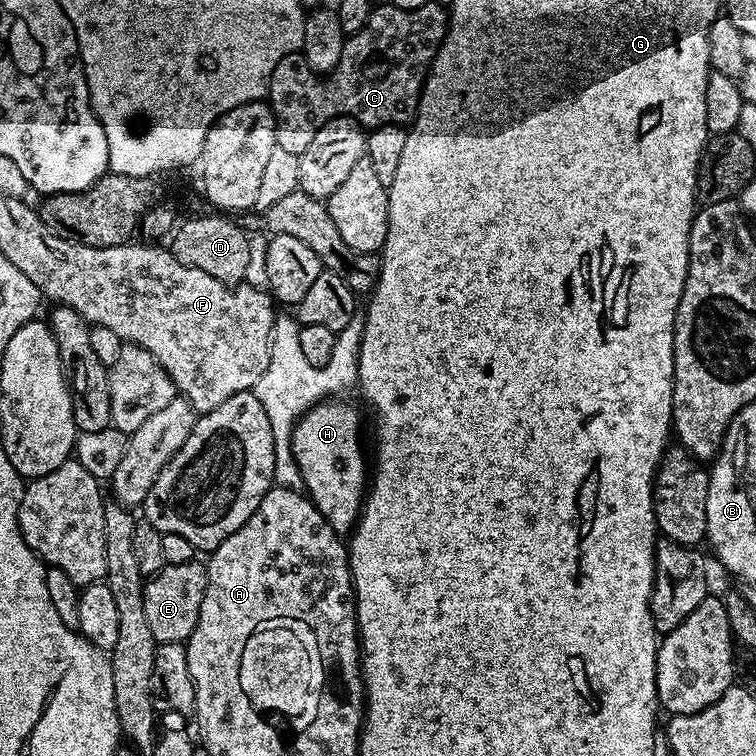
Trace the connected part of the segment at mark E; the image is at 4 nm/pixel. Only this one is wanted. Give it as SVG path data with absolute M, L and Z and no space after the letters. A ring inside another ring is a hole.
M196 558L181 564L168 564L158 574L145 579L146 622L157 644L184 644L190 639L194 626L198 626L198 614L202 610L202 598L206 594L207 585L207 567L201 561L199 564Z

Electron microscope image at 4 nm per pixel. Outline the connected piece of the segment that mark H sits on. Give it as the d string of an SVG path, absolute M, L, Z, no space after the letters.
M329 398L300 417L296 429L292 431L292 453L308 499L320 511L322 518L330 522L334 531L348 534L356 527L360 509L366 499L366 472L364 476L364 452L360 449L360 412L354 405L340 399L344 398Z

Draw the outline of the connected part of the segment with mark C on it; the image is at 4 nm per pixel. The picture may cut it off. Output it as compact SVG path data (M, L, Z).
M390 2L373 7L370 18L362 30L347 37L342 50L342 58L338 58L338 66L334 71L323 76L306 62L300 52L291 52L274 70L268 79L267 103L272 106L276 119L276 147L290 150L297 154L310 146L310 138L318 134L323 124L328 124L335 116L349 116L365 130L371 130L387 124L401 126L411 125L416 119L416 107L420 101L420 91L424 89L424 80L428 76L434 58L440 49L440 43L448 32L448 12L436 2L426 6L418 6L418 10L402 10L395 8Z

